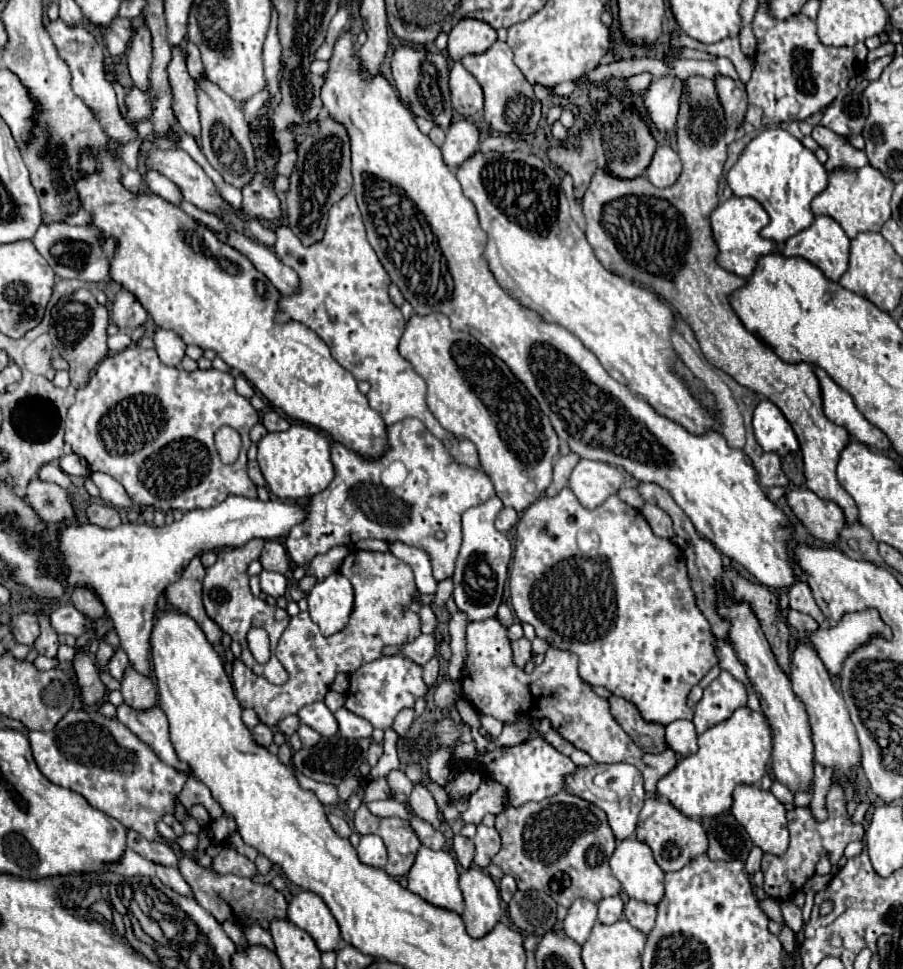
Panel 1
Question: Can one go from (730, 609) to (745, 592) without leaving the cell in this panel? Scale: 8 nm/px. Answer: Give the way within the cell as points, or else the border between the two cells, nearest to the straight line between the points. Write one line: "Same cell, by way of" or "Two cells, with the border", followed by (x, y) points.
Two cells, with the border (730, 591), (735, 601), (748, 603), (751, 606), (751, 611), (757, 617), (757, 621), (759, 621), (759, 625), (775, 654), (779, 667), (783, 669)

